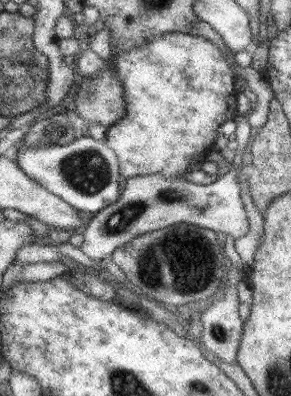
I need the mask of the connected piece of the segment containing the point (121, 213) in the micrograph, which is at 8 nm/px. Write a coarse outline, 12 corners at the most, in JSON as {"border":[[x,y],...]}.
{"border":[[253,131],[209,184],[159,174],[123,179],[118,198],[81,230],[106,261],[132,237],[179,221],[232,238],[248,219],[236,171]]}

